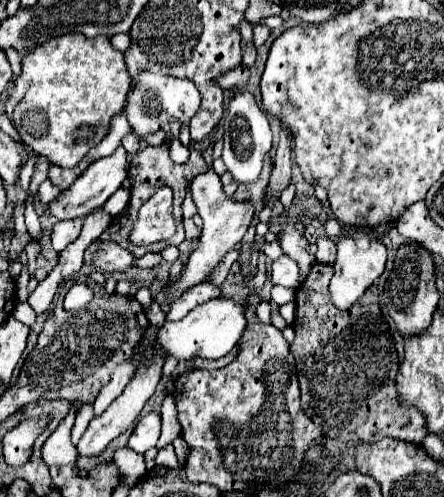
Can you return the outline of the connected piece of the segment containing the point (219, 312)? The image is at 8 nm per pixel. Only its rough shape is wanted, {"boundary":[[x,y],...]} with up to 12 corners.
{"boundary":[[224,298],[166,322],[136,368],[154,356],[218,360],[244,332],[242,304]]}

